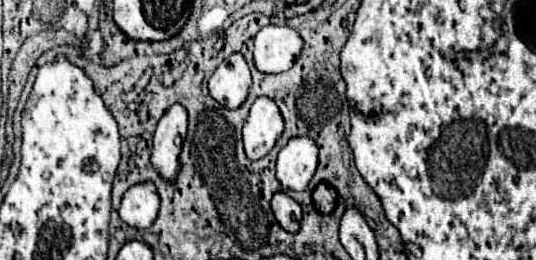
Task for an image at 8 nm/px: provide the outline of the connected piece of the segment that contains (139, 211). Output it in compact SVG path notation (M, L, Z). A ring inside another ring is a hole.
M141 182L131 186L123 194L119 216L129 226L143 230L155 222L157 210L159 210L159 194L155 192L153 184Z

